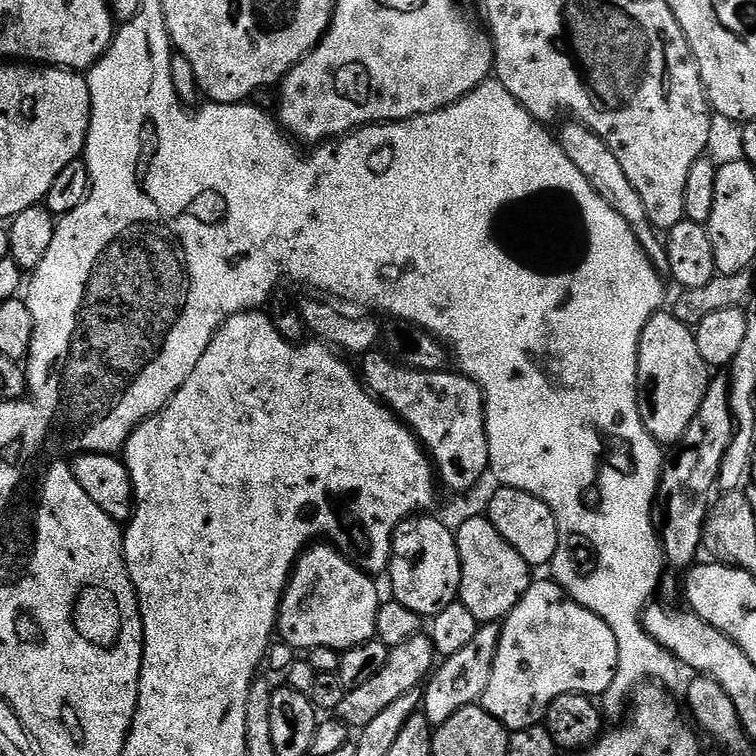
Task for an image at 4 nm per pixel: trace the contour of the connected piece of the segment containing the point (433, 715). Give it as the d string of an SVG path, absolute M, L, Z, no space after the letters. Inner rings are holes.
M496 622L483 625L474 642L466 646L466 650L460 650L458 654L447 657L433 671L426 684L428 690L422 694L423 711L427 713L433 725L445 724L450 718L454 718L454 714L458 714L463 708L473 707L483 697L490 682L496 647L500 641L500 630L501 625Z

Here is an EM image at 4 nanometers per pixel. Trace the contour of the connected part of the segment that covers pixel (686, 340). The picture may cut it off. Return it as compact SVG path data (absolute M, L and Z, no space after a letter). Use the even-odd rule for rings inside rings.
M671 311L657 312L650 322L646 322L646 330L642 330L638 378L640 416L644 419L644 429L661 446L679 445L687 437L708 398L710 369L702 354L698 354L695 331L689 325L678 322Z

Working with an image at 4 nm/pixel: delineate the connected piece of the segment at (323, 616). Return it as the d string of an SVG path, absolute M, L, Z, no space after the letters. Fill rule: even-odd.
M316 542L305 548L280 602L278 632L283 643L293 650L347 650L375 641L382 597L379 586L372 580L375 579L369 573L327 542Z

